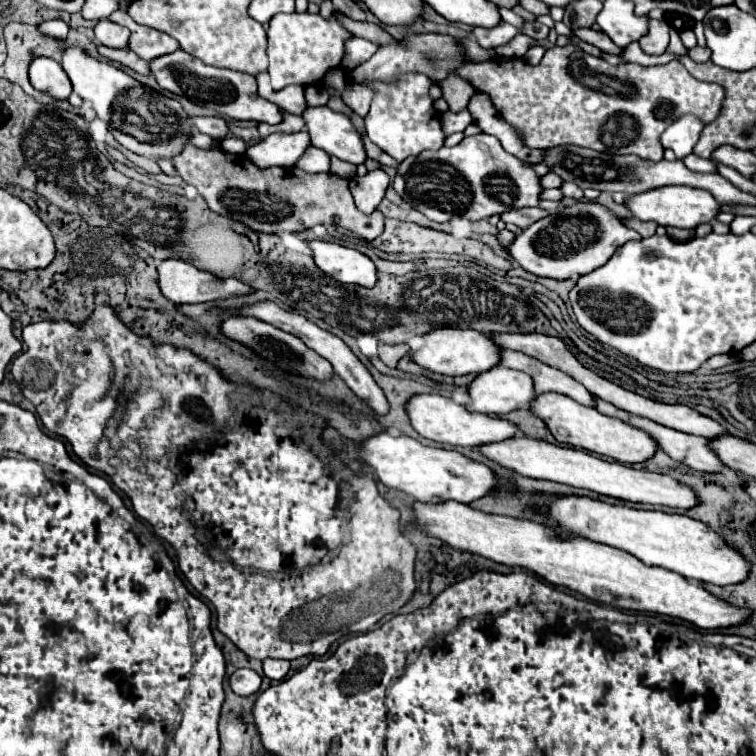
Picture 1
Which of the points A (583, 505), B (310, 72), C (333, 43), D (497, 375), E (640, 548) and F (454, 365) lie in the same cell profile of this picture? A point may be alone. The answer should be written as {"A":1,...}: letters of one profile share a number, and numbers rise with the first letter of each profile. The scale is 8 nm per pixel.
{"A":1,"B":2,"C":2,"D":3,"E":1,"F":4}

